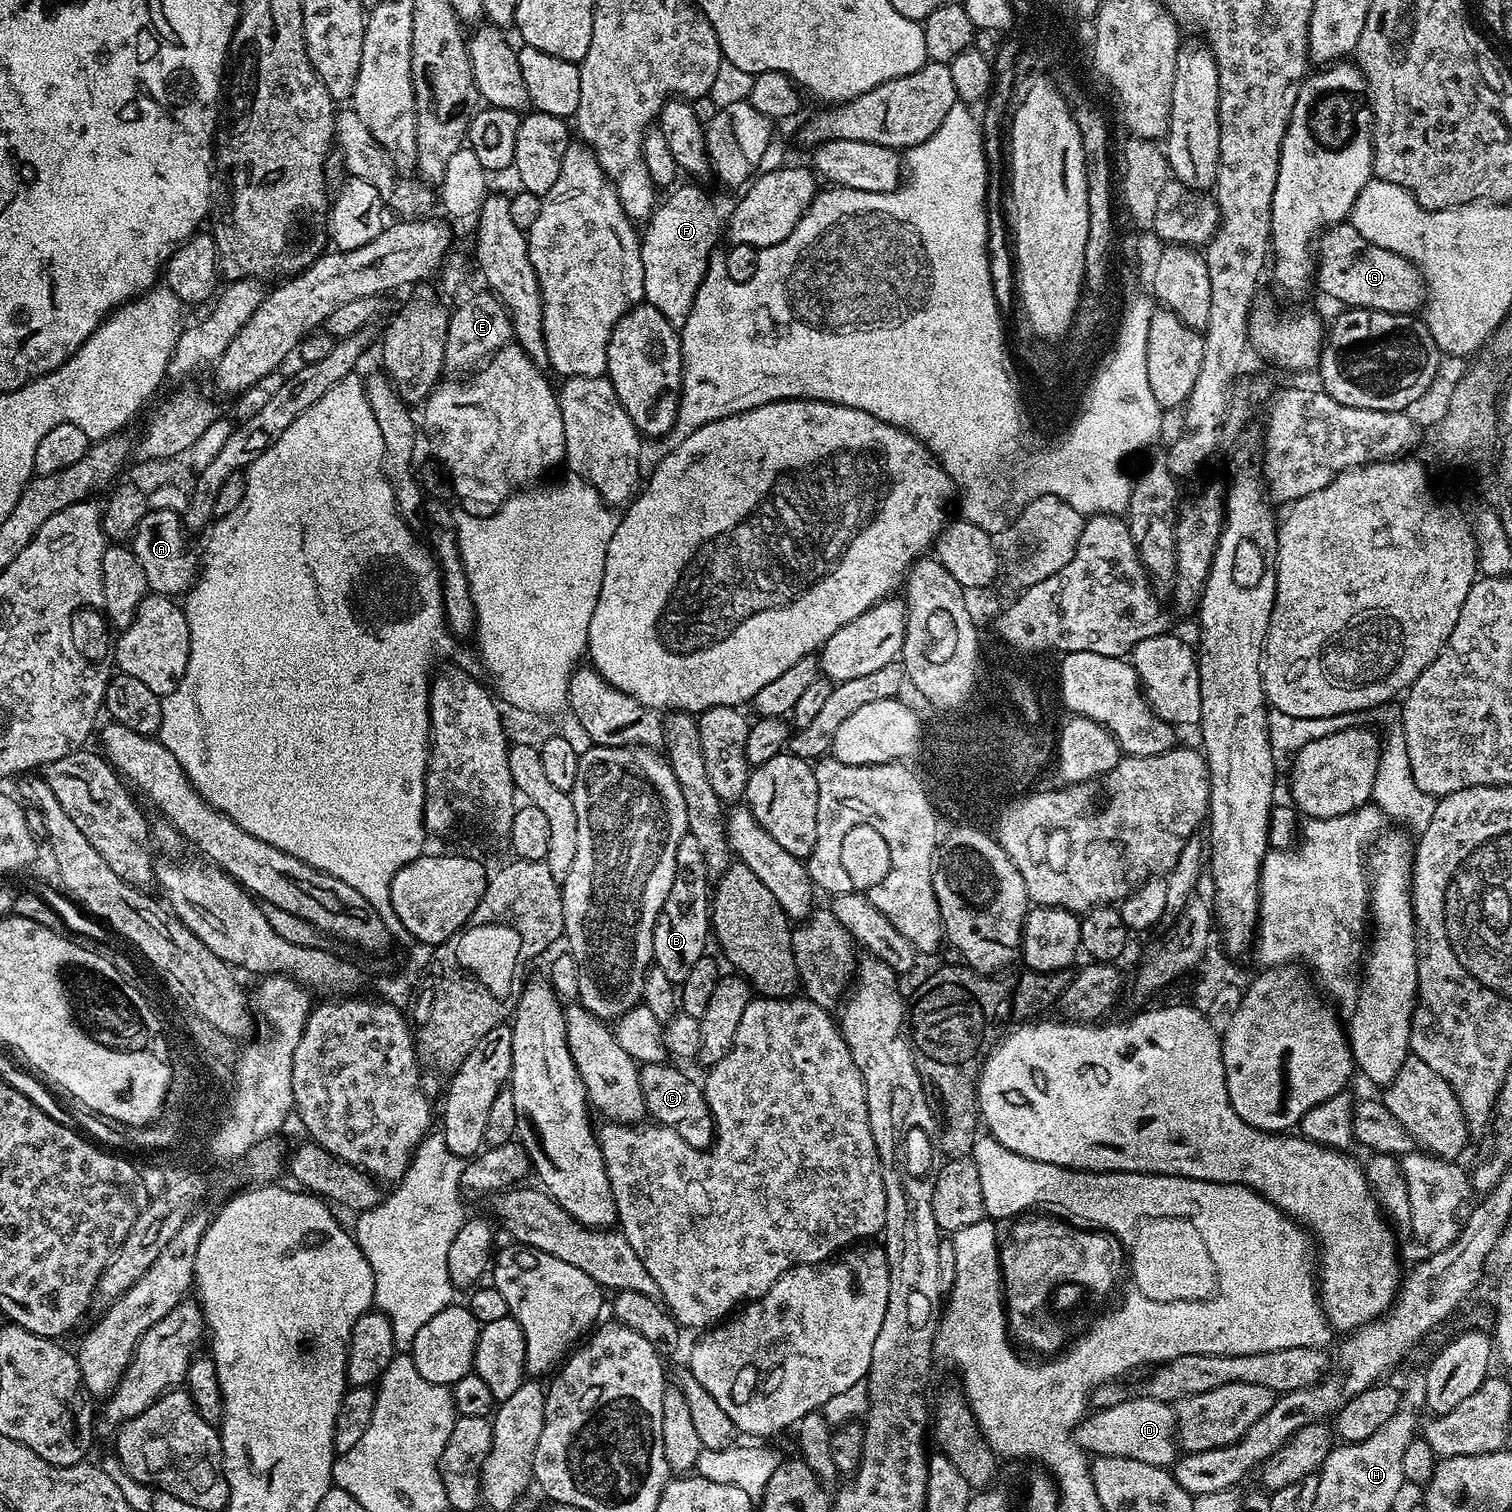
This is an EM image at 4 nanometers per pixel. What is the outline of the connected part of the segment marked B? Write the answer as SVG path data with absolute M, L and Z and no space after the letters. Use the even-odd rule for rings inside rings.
M687 835L678 842L674 886L670 886L670 894L664 903L664 911L658 914L658 922L654 926L654 946L652 947L654 967L662 970L675 986L683 984L686 974L690 974L690 966L694 966L698 958L706 955L707 948L704 947L707 946L708 940L710 944L710 873L697 839Z

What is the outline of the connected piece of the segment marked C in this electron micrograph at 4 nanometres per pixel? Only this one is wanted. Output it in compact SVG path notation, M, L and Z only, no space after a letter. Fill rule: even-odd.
M675 1063L645 1064L640 1069L642 1098L647 1115L655 1123L672 1128L690 1146L707 1149L714 1139L712 1111L704 1097L704 1089L696 1084Z

